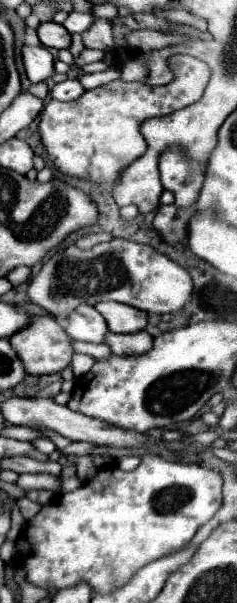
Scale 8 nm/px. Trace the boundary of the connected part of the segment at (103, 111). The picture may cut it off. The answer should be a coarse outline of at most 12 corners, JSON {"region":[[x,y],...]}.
{"region":[[174,55],[166,86],[118,78],[50,100],[38,132],[62,174],[108,188],[142,122],[190,106],[210,73]]}

